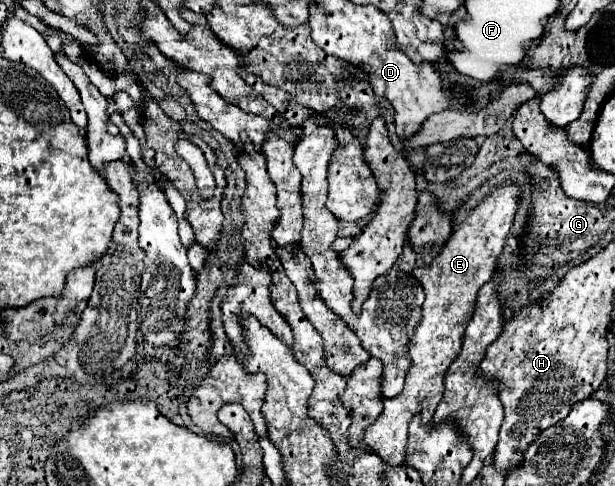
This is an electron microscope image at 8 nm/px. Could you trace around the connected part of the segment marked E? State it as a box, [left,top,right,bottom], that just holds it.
[363,181,519,465]

